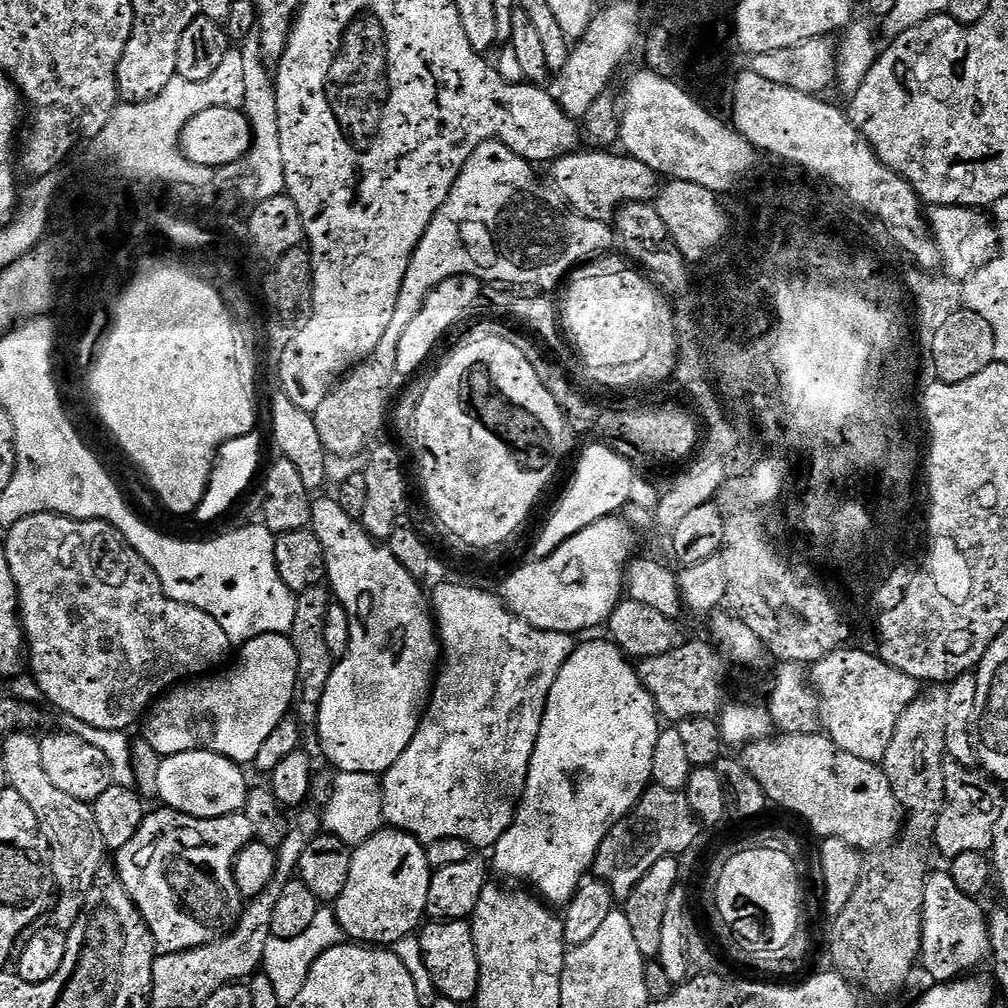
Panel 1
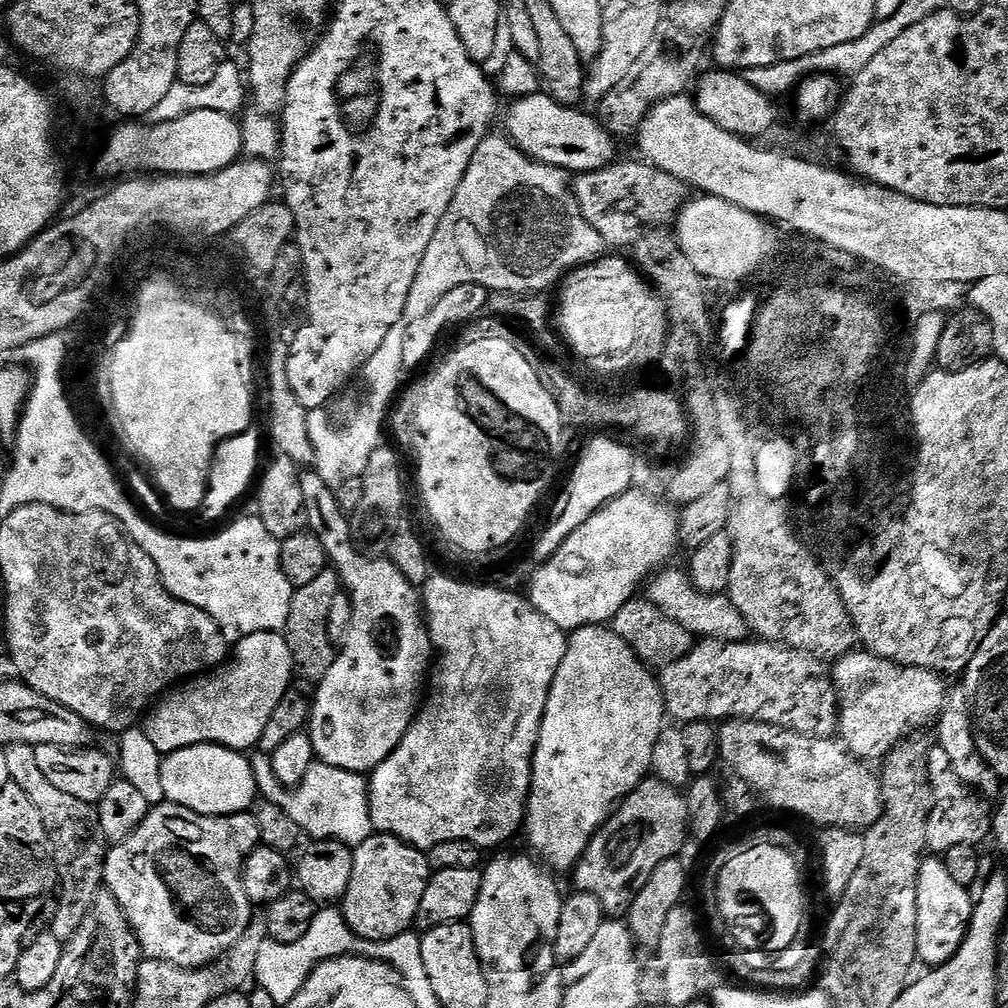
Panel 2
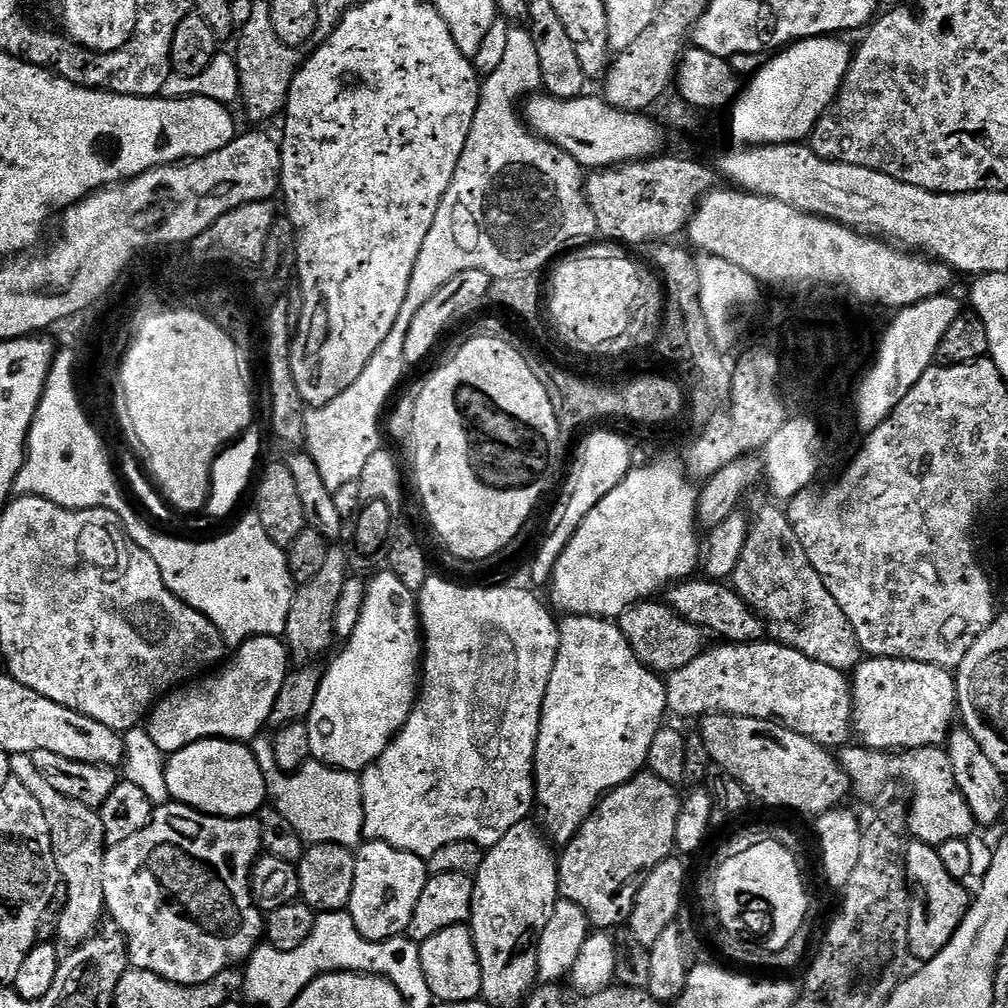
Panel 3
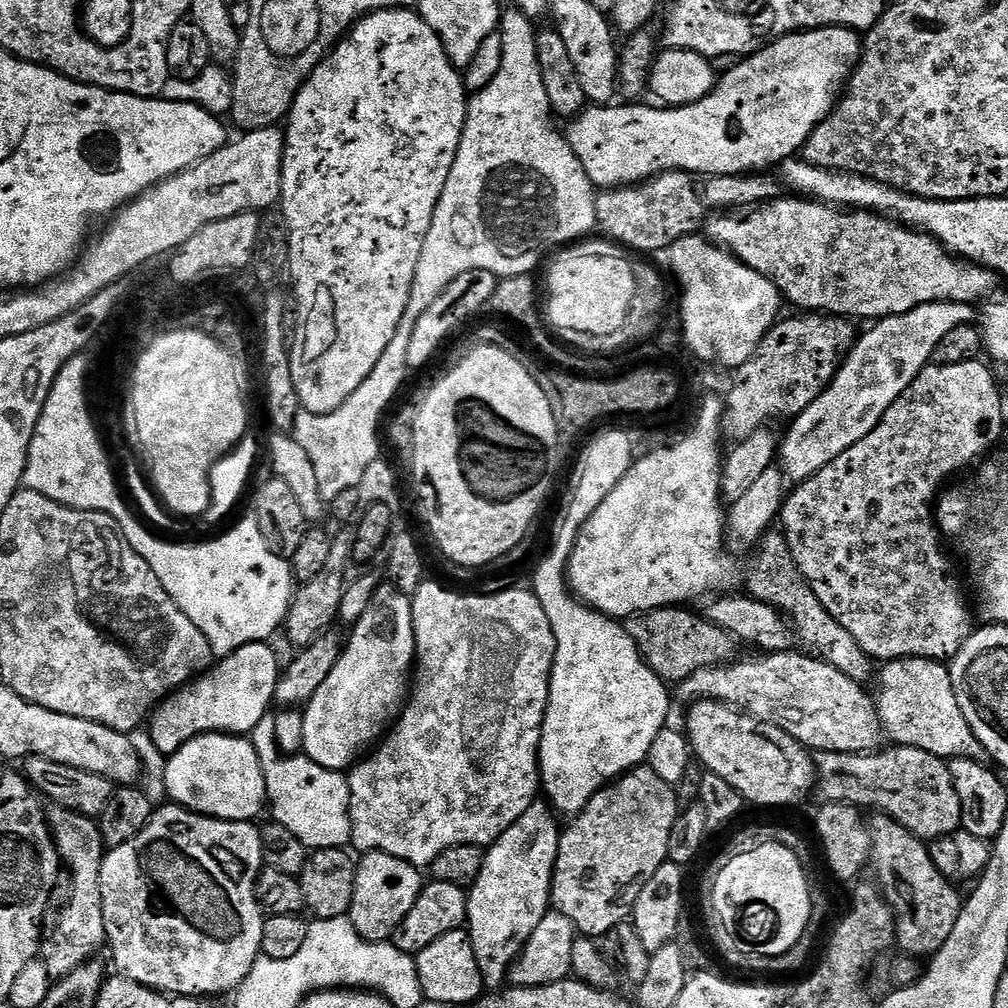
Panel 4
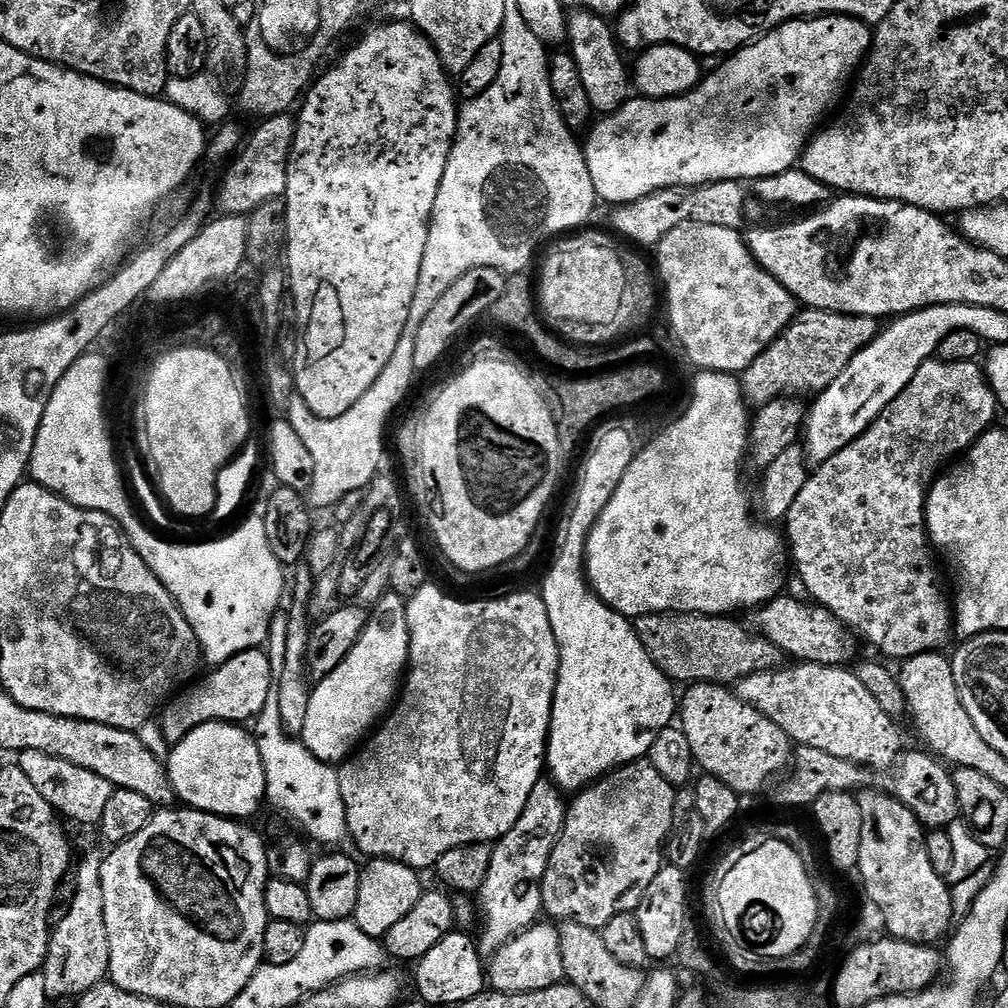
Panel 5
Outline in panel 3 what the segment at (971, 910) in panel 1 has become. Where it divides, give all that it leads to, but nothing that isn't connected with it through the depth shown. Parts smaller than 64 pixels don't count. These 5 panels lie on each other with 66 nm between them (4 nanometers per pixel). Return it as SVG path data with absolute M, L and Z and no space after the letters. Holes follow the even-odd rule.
M912 842L905 847L902 857L905 873L913 885L916 884L924 891L928 899L928 908L914 906L910 910L910 926L908 927L908 950L917 961L933 960L950 942L954 930L966 918L966 910L970 903L970 892L964 889L965 885L946 871L942 866L939 851L931 844Z

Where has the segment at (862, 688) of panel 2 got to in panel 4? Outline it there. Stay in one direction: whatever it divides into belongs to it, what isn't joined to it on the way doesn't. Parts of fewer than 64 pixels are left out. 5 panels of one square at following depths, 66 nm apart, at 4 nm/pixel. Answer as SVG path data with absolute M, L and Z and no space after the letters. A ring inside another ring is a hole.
M889 660L879 669L880 693L875 693L874 703L880 722L893 745L926 750L935 756L955 758L981 755L978 738L972 733L962 706L954 694L952 672L947 663L939 660Z

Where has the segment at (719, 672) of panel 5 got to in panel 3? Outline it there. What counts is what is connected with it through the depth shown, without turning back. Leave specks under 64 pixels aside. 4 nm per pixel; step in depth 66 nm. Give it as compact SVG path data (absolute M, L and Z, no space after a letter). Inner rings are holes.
M641 602L628 608L618 618L622 634L630 642L634 654L657 674L667 674L674 670L682 670L682 666L694 662L706 651L704 644L705 629L697 624L686 622L677 612L672 611L667 603Z

